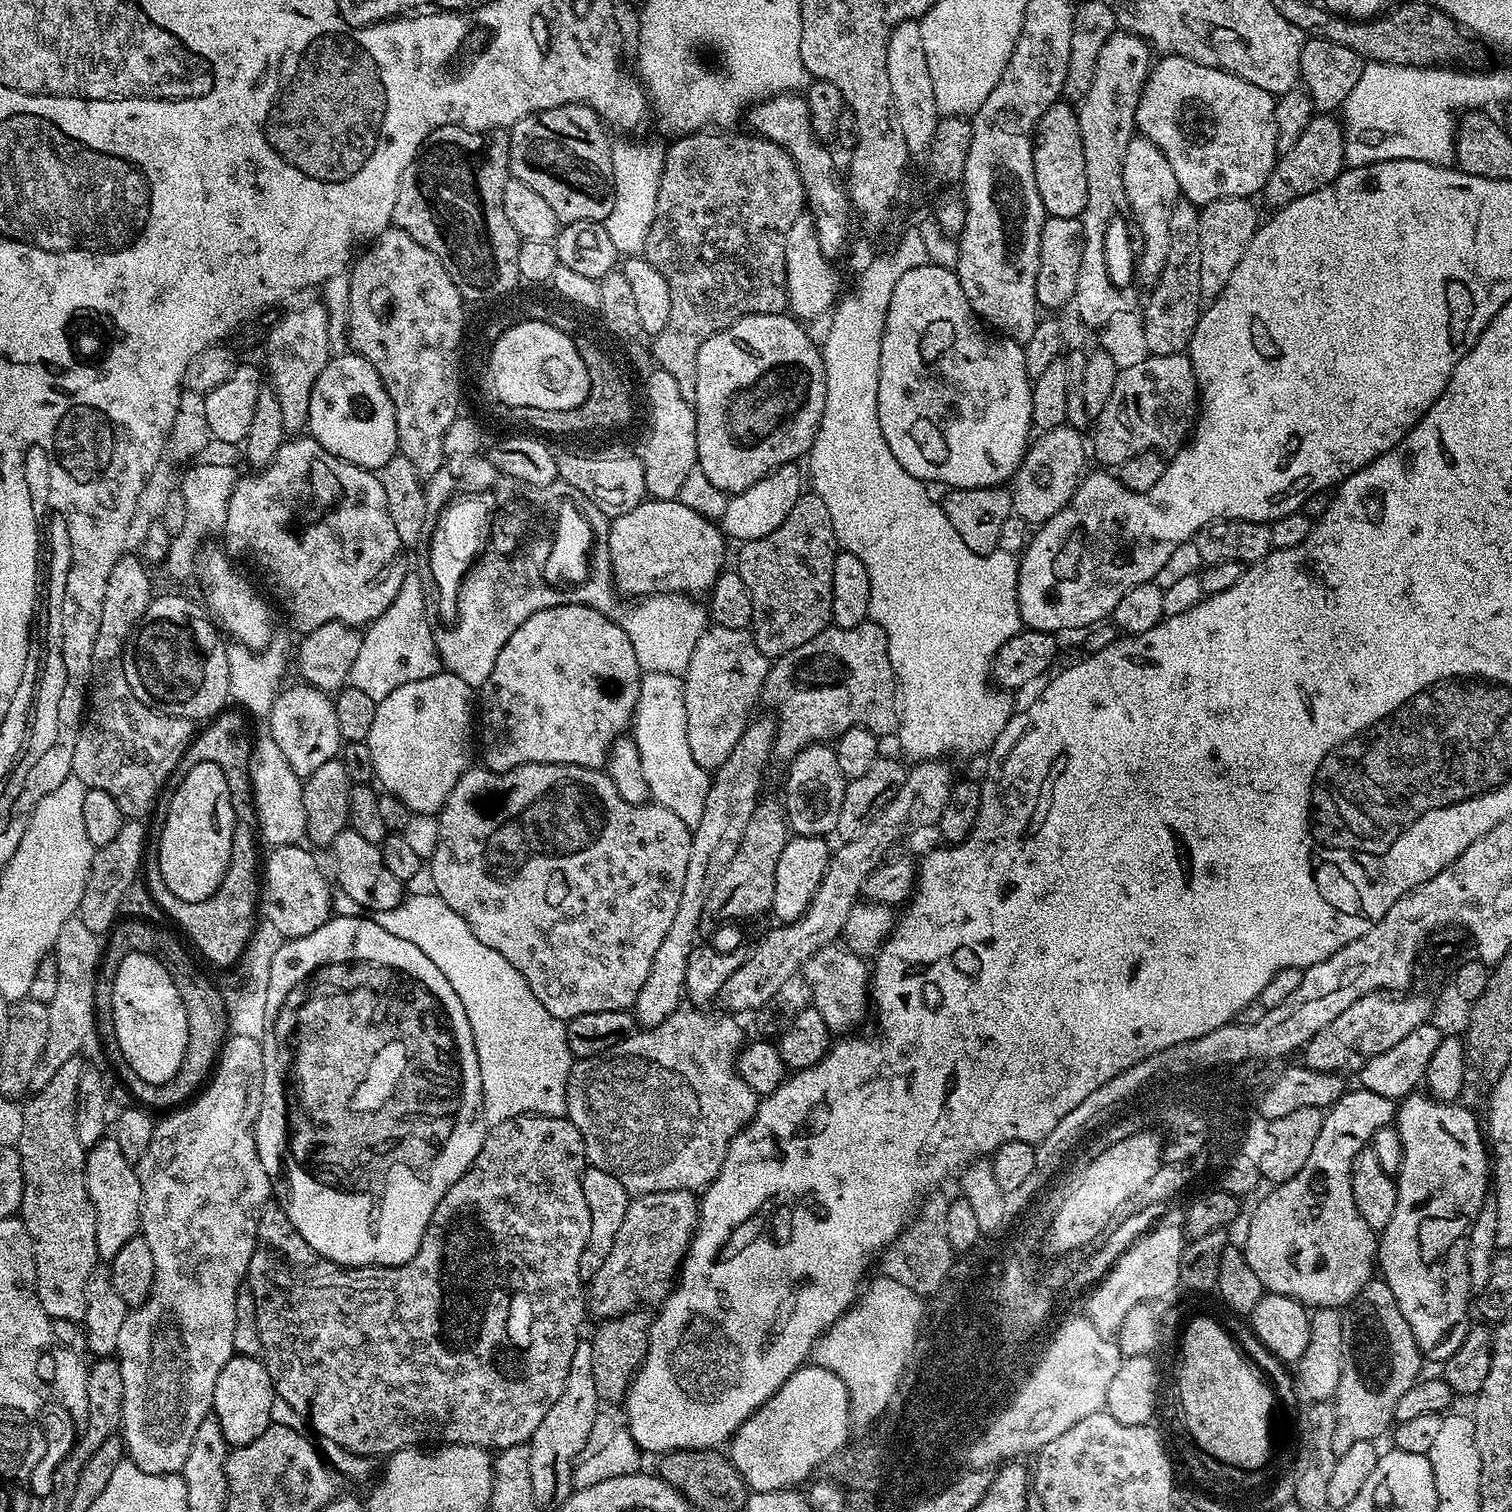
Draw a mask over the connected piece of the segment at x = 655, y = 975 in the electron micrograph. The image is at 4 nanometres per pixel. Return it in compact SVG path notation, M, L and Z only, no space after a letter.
M771 715L764 716L761 720L749 719L742 738L738 738L738 746L726 758L721 768L715 769L711 777L708 793L706 794L706 807L702 810L702 819L698 826L692 829L692 845L690 846L690 858L686 861L686 879L682 886L682 899L678 901L678 914L674 914L674 922L670 922L670 930L666 930L666 938L662 940L662 946L658 946L658 954L654 956L654 966L650 966L650 975L646 978L642 990L638 990L638 998L634 1005L634 1015L637 1025L641 1029L653 1028L670 1014L681 1011L680 1000L685 999L684 983L686 982L687 959L690 958L691 950L698 944L696 935L702 929L704 907L710 898L710 890L714 890L714 882L730 866L730 858L738 854L738 842L742 842L742 834L746 834L746 826L750 826L750 818L754 814L757 804L761 803L760 783L764 780L764 771L768 768L768 759L774 756L776 747L776 721Z

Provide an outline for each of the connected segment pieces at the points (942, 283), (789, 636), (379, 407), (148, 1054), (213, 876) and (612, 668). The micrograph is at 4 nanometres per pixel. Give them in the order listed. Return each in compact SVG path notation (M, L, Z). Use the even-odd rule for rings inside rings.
M927 263L914 266L914 270L906 270L902 278L898 278L898 286L894 286L894 294L890 294L890 308L886 314L884 333L880 343L880 369L878 370L878 426L882 426L882 434L886 434L886 446L894 453L894 458L927 484L934 482L946 485L946 488L991 488L1007 483L1020 467L1032 427L1032 380L1028 375L1023 347L1017 341L1009 340L1000 334L987 336L985 325L976 311L970 306L962 286L958 282L955 271L943 268L941 264Z
M808 490L800 495L798 502L794 502L790 509L790 514L786 514L786 522L782 522L778 530L766 534L766 538L745 540L739 548L734 570L740 575L742 582L746 582L746 590L750 590L752 641L764 656L784 656L790 650L802 646L802 642L810 642L814 634L832 624L832 583L838 545L834 526L830 523L830 514L826 511L826 502L822 502L822 498L818 498L815 492Z
M345 354L343 356L332 356L328 364L322 370L322 374L318 374L318 378L314 382L314 390L310 394L310 410L308 411L307 431L313 440L317 440L322 447L330 454L334 454L338 458L342 458L346 462L350 462L359 468L369 470L378 470L382 466L386 466L386 462L390 462L392 456L397 455L396 446L396 419L394 418L394 406L390 402L390 394L386 394L386 386L382 386L382 378L378 378L378 370L365 358L355 354Z
M132 952L123 958L113 982L113 1020L114 1034L117 1035L124 1061L141 1085L167 1084L174 1074L178 1074L182 1058L187 1052L186 1013L181 995L174 986L172 972L159 955Z
M198 762L183 773L180 785L168 800L160 845L154 848L162 882L182 902L197 904L209 900L218 890L230 862L236 815L230 798L226 774L214 762Z
M559 604L553 608L543 608L538 610L538 614L530 614L530 618L526 618L526 622L522 622L522 626L514 630L514 634L504 637L504 642L493 660L496 661L484 680L484 689L481 692L479 689L478 692L478 752L479 755L480 752L484 755L483 767L489 768L491 772L505 772L523 764L577 764L597 770L607 765L612 745L629 731L632 716L636 712L642 675L638 658L634 658L634 646L630 646L630 638L622 626L585 604Z

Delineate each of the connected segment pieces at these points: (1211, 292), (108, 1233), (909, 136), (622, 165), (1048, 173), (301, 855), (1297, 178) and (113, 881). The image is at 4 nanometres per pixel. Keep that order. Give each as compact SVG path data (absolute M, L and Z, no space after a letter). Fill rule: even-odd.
M1235 196L1234 198L1218 198L1214 202L1200 208L1198 230L1202 237L1202 270L1198 278L1200 299L1211 302L1222 294L1226 282L1230 282L1230 274L1242 262L1242 254L1250 246L1258 227L1256 208L1251 199Z
M111 1138L100 1140L93 1148L87 1149L84 1157L86 1190L96 1211L96 1237L98 1238L98 1257L111 1262L114 1254L130 1242L140 1231L140 1203L142 1186L136 1176L133 1161L118 1150L118 1142Z
M903 20L888 39L886 46L886 74L890 78L892 110L902 126L902 138L906 138L909 153L927 153L928 144L934 138L938 113L934 102L934 84L930 82L930 68L926 66L926 52L922 50L922 30L919 20Z
M616 142L612 145L612 169L616 201L614 210L610 210L607 220L603 223L606 230L610 230L610 238L614 242L616 253L624 258L638 256L643 253L644 243L650 234L650 226L654 222L664 158L661 149L659 147L656 149L652 144Z
M1068 102L1051 104L1036 123L1032 137L1034 182L1048 216L1079 218L1086 206L1086 158L1082 158L1082 134L1078 130L1076 108Z
M281 844L269 852L272 853L266 856L262 864L262 883L258 901L263 919L274 922L276 929L285 938L314 934L314 930L325 924L334 912L334 896L332 900L333 889L330 887L329 877L327 880L316 869L315 858L300 844Z
M1332 114L1313 115L1306 130L1302 130L1298 142L1294 142L1290 150L1279 153L1270 178L1264 183L1263 199L1268 199L1273 204L1273 209L1285 208L1290 202L1306 194L1314 194L1314 190L1322 190L1322 186L1334 182L1334 178L1338 178L1345 167L1341 121Z
M125 819L122 830L118 830L117 836L112 841L106 842L106 846L95 849L78 913L82 926L86 926L94 933L107 933L117 923L122 894L126 894L130 885L137 883L146 851L144 826L139 820Z

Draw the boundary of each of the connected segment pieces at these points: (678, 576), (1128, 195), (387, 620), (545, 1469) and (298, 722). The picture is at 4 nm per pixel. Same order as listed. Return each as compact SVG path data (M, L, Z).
M645 498L634 510L615 517L608 525L612 579L625 597L632 596L628 598L667 592L707 593L725 567L724 544L723 531L713 521L690 510L679 498Z
M1136 134L1122 162L1122 186L1124 200L1132 211L1131 219L1134 224L1136 219L1140 227L1139 243L1144 243L1144 249L1141 247L1138 252L1138 280L1145 286L1151 286L1162 274L1162 266L1166 266L1166 254L1170 254L1170 210L1174 210L1176 201L1182 196L1178 178L1174 178L1174 170L1170 162L1166 162L1166 154L1162 154L1162 150L1158 150L1158 146L1145 136Z
M415 574L405 576L402 582L402 590L398 590L398 594L394 598L394 602L390 602L390 606L384 611L378 619L373 620L371 624L367 625L366 631L363 633L364 641L358 650L358 658L354 658L354 666L350 666L348 671L348 684L353 688L362 690L362 694L367 694L371 700L379 702L382 698L386 698L386 694L390 694L390 690L398 690L398 686L406 686L406 682L418 682L422 678L430 678L435 672L441 671L442 657L436 653L434 646L434 638L432 637L433 625L430 621L430 616L423 612L423 590L419 578Z
M582 1338L574 1350L574 1358L570 1358L570 1374L566 1374L566 1382L558 1402L546 1410L546 1418L538 1422L538 1430L534 1430L531 1440L527 1446L530 1449L530 1482L534 1486L534 1498L537 1509L552 1508L559 1510L574 1491L572 1483L572 1470L578 1463L580 1451L586 1444L586 1440L593 1429L594 1418L601 1411L602 1401L598 1390L594 1386L594 1354L592 1353L592 1341Z
M303 682L286 688L277 691L276 700L266 717L267 731L272 740L278 742L286 762L290 762L290 770L306 778L314 774L318 766L339 757L342 741L338 734L338 718L334 718L333 697L329 693Z

